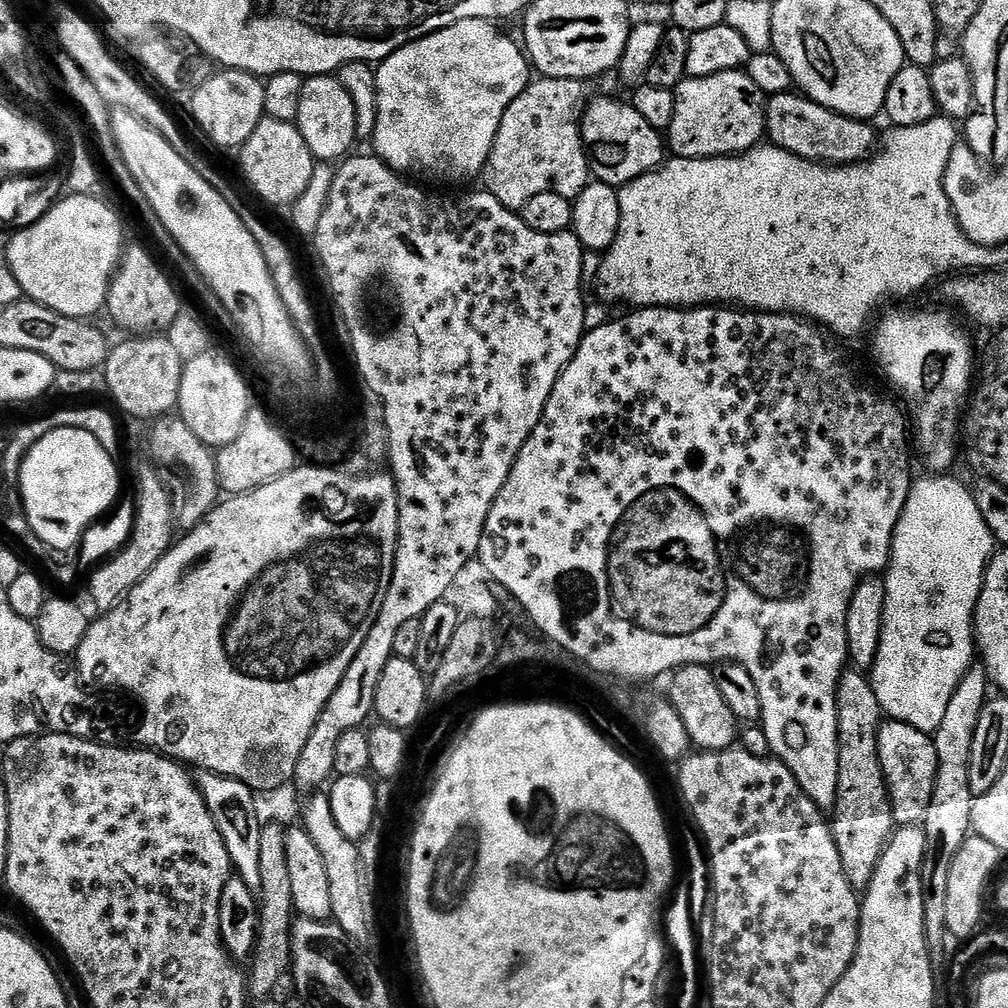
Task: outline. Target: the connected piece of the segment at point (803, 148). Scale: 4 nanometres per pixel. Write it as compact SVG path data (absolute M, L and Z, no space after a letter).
M792 90L771 93L764 104L764 130L767 139L775 147L801 156L804 160L818 160L826 164L863 162L869 159L873 151L872 143L875 140L877 143L878 140L878 136L872 133L872 126L863 120L839 116L837 112L826 110L826 106L818 106L818 102Z

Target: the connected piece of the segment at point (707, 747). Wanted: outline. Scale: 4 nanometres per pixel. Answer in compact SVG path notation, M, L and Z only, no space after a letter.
M691 664L677 668L671 673L670 680L670 701L685 723L691 743L702 752L720 752L723 748L733 747L738 740L738 721L722 694L717 673L703 664Z

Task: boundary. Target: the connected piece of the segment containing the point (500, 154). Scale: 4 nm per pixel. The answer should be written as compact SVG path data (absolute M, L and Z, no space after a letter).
M536 78L529 83L525 92L518 94L518 98L510 102L510 106L506 106L500 124L496 127L496 137L492 139L492 149L488 152L488 160L484 163L482 173L483 187L494 198L498 198L502 206L519 210L526 202L530 202L530 198L534 198L534 194L547 192L557 192L573 201L589 184L590 161L578 127L578 113L582 108L580 99L584 96L584 88L585 85L579 80Z

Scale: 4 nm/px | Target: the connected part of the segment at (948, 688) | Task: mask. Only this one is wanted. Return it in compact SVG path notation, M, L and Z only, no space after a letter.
M924 474L924 477L917 479L913 483L912 491L908 493L908 501L906 506L900 512L898 518L898 526L894 530L894 538L892 539L892 559L888 561L886 575L884 581L884 613L880 615L880 641L878 642L878 650L876 651L876 661L870 669L870 679L872 689L880 703L880 711L889 720L901 720L910 726L914 726L918 730L935 734L942 720L946 718L946 706L950 706L950 698L954 694L954 690L962 682L962 678L968 673L970 661L968 655L973 655L974 644L971 639L968 640L960 633L960 620L969 619L970 616L970 596L968 600L968 591L972 588L972 571L976 574L983 573L990 557L994 552L994 541L992 532L986 526L986 522L982 518L982 510L978 510L975 495L960 480L955 480L952 474Z

